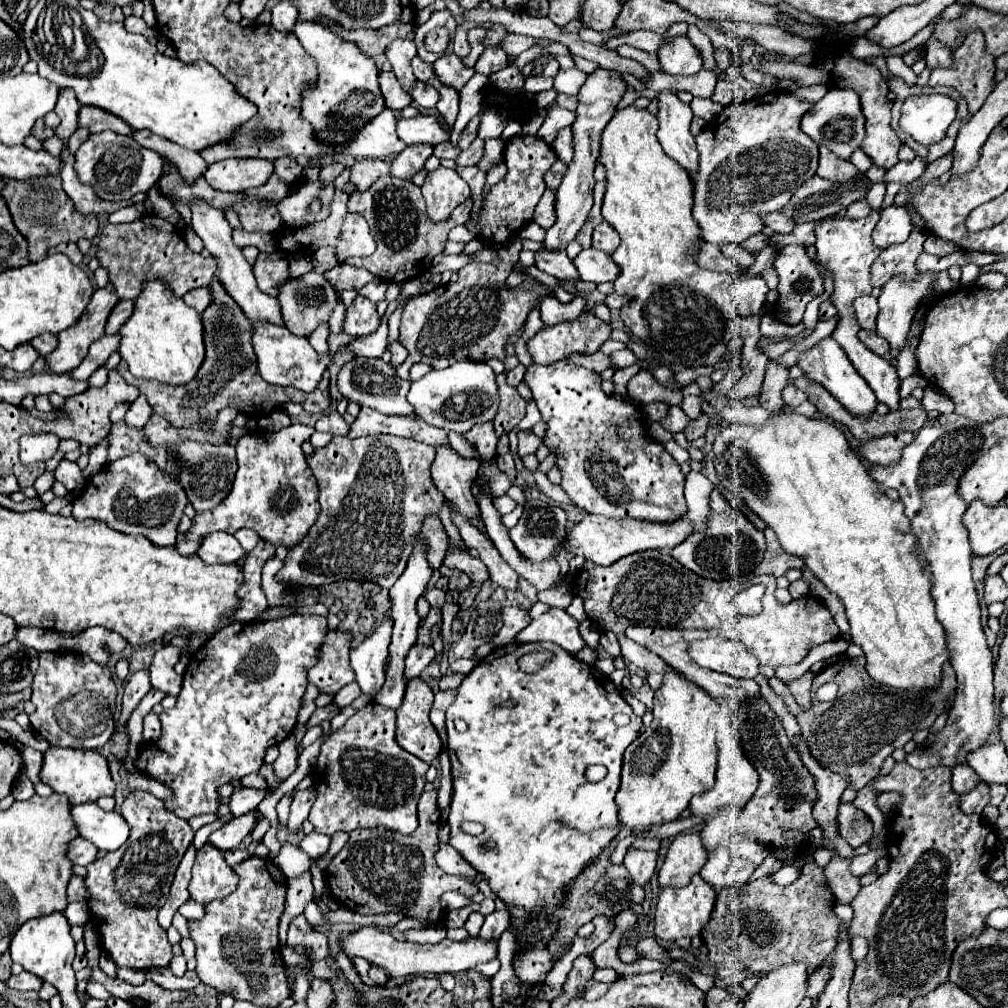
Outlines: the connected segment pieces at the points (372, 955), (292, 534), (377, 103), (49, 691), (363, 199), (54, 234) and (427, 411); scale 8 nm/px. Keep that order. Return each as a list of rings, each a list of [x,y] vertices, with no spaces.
[[[375,925],[357,929],[353,933],[341,933],[339,935],[341,951],[349,957],[363,957],[371,965],[377,965],[381,969],[387,969],[391,977],[403,977],[403,975],[421,975],[421,973],[457,973],[473,969],[477,963],[483,963],[485,959],[497,957],[497,941],[483,943],[477,937],[471,937],[465,943],[457,943],[451,939],[445,939],[445,943],[437,945],[421,945],[411,941],[397,941],[389,935],[389,931],[379,929]]]
[[[293,423],[285,429],[275,433],[255,429],[243,435],[235,449],[237,449],[237,473],[229,495],[213,509],[197,513],[193,517],[193,525],[187,533],[177,535],[175,549],[187,557],[197,551],[197,545],[215,531],[235,533],[239,529],[253,529],[261,539],[271,541],[275,547],[285,545],[291,547],[307,535],[309,527],[319,517],[319,503],[317,503],[317,481],[305,461],[305,453],[301,449],[303,441],[309,441],[315,429]]]
[[[297,23],[293,33],[301,41],[303,49],[319,65],[319,79],[315,87],[305,89],[303,93],[303,119],[315,127],[315,133],[321,141],[337,145],[353,139],[353,131],[357,131],[357,127],[363,127],[369,119],[373,119],[373,115],[385,109],[385,101],[381,99],[381,91],[377,87],[379,71],[375,61],[365,55],[353,41],[345,41],[323,23]]]
[[[73,651],[41,653],[31,689],[31,701],[37,707],[35,713],[29,715],[31,727],[51,745],[97,751],[113,735],[117,687],[109,667],[103,667],[87,655]]]
[[[391,173],[379,177],[371,189],[361,193],[351,193],[347,211],[349,213],[361,213],[365,221],[371,227],[371,235],[377,241],[377,249],[369,257],[353,257],[347,259],[349,265],[365,267],[373,275],[377,275],[383,281],[389,283],[405,283],[411,279],[421,277],[431,269],[431,261],[443,253],[447,243],[447,233],[455,225],[463,225],[469,219],[473,207],[473,199],[469,197],[459,205],[459,209],[453,211],[451,219],[445,223],[429,223],[429,217],[425,215],[425,201],[421,199],[421,189],[413,185],[409,179],[397,179]]]
[[[43,175],[43,177],[31,177],[25,181],[9,179],[3,177],[3,189],[1,197],[5,199],[11,219],[21,235],[27,239],[27,251],[29,251],[29,261],[37,263],[45,259],[47,251],[59,243],[69,243],[69,241],[79,241],[81,237],[93,239],[99,230],[99,222],[95,215],[81,215],[73,201],[67,197],[67,193],[61,187],[61,177],[57,175]]]
[[[459,361],[443,371],[429,371],[419,381],[413,381],[407,401],[425,423],[455,433],[467,433],[477,423],[493,421],[499,407],[499,393],[495,373],[487,363]]]

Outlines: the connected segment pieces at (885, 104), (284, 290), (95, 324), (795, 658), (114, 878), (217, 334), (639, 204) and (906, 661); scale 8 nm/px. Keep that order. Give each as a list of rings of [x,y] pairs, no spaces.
[[[849,51],[841,53],[837,59],[835,59],[835,67],[831,71],[837,87],[841,89],[853,89],[859,97],[861,97],[861,107],[863,107],[863,115],[865,115],[865,129],[867,129],[867,135],[861,143],[861,149],[871,157],[871,161],[879,167],[893,167],[899,159],[897,159],[897,151],[901,147],[901,141],[897,137],[897,133],[891,129],[891,107],[893,107],[893,101],[887,99],[887,83],[883,79],[883,75],[877,71],[877,67],[871,67],[859,59],[855,59]]]
[[[311,271],[301,279],[289,279],[285,285],[281,285],[281,295],[277,299],[281,303],[287,329],[299,337],[307,337],[321,321],[329,319],[329,313],[335,307],[335,289],[325,281],[321,273]]]
[[[103,287],[95,291],[85,313],[79,317],[73,327],[59,333],[59,345],[53,353],[45,355],[45,369],[51,373],[69,373],[73,371],[89,351],[89,345],[103,337],[105,319],[117,303],[117,295],[113,295],[113,287]]]
[[[755,577],[747,583],[741,583],[735,591],[741,591],[753,583],[763,583],[767,585],[767,593],[763,597],[763,611],[757,617],[745,617],[745,615],[735,615],[729,623],[723,623],[721,635],[741,641],[753,655],[759,657],[761,665],[771,665],[771,667],[781,667],[781,665],[795,665],[803,661],[803,657],[809,653],[813,645],[821,645],[827,641],[833,641],[839,637],[839,629],[829,613],[829,609],[815,597],[805,595],[801,599],[793,599],[789,605],[781,605],[775,599],[775,589],[777,585],[771,585],[775,581],[773,577]]]
[[[147,791],[129,793],[123,801],[121,815],[131,827],[131,835],[125,841],[125,845],[87,865],[85,885],[89,889],[89,911],[101,933],[101,947],[109,953],[115,965],[131,969],[167,967],[173,953],[171,953],[171,943],[167,941],[167,931],[157,923],[157,911],[165,905],[175,869],[193,841],[193,829],[181,817],[173,815],[171,811],[165,811],[161,807],[161,799],[155,799]]]
[[[217,277],[213,279],[213,283],[209,283],[209,291],[211,291],[211,305],[201,313],[201,321],[203,321],[203,329],[205,329],[205,361],[199,367],[195,379],[185,383],[185,385],[163,385],[163,383],[157,383],[157,381],[136,381],[132,374],[126,370],[127,373],[124,374],[125,381],[137,385],[139,391],[143,395],[147,395],[147,401],[153,407],[153,411],[157,415],[169,419],[169,423],[173,423],[175,427],[185,427],[185,425],[197,423],[203,417],[215,419],[217,413],[225,407],[237,407],[241,413],[249,415],[249,417],[255,417],[255,415],[259,417],[263,413],[283,409],[285,403],[307,401],[307,397],[311,397],[311,395],[305,395],[305,393],[293,391],[293,389],[281,389],[281,387],[269,385],[261,379],[261,375],[257,373],[257,357],[255,357],[255,351],[253,351],[253,345],[251,345],[251,335],[253,335],[251,321],[245,317],[241,307],[225,291],[225,287],[219,283]]]
[[[629,105],[615,111],[601,135],[601,165],[607,171],[601,215],[603,221],[607,221],[621,237],[621,245],[613,253],[613,261],[621,267],[621,275],[613,285],[615,293],[631,297],[629,305],[621,309],[621,319],[631,333],[657,351],[663,363],[673,371],[699,365],[717,365],[717,361],[727,353],[727,343],[739,335],[737,323],[729,317],[727,303],[719,293],[719,283],[731,283],[735,275],[707,271],[697,265],[695,257],[703,239],[697,221],[691,215],[693,183],[689,175],[685,175],[683,167],[663,155],[655,137],[657,127],[659,123],[655,115],[647,109]]]
[[[785,407],[771,411],[761,427],[731,423],[721,429],[711,453],[717,479],[775,531],[789,555],[801,557],[809,571],[843,601],[851,625],[851,641],[865,651],[867,673],[895,689],[937,687],[941,683],[941,667],[949,661],[949,651],[945,649],[945,631],[935,617],[935,603],[929,593],[929,565],[917,551],[917,539],[913,539],[903,503],[883,495],[859,455],[849,447],[845,433],[835,423],[803,417]]]

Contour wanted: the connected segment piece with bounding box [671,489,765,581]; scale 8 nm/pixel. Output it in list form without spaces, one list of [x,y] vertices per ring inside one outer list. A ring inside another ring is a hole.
[[[715,489],[711,493],[711,519],[709,527],[697,535],[691,535],[683,543],[679,543],[671,555],[681,565],[691,569],[693,573],[705,577],[705,579],[735,579],[751,573],[763,559],[765,551],[765,535],[757,531],[741,513],[737,513],[729,501]]]

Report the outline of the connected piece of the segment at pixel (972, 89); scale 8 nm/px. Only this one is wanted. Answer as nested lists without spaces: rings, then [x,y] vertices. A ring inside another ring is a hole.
[[[977,29],[977,31],[971,31],[967,35],[967,39],[963,41],[963,45],[955,51],[953,55],[953,65],[947,67],[947,69],[933,69],[931,77],[929,77],[929,85],[931,87],[937,87],[937,85],[947,85],[947,87],[955,87],[957,91],[961,91],[961,95],[965,95],[967,103],[969,103],[969,111],[971,113],[977,113],[979,107],[985,103],[987,95],[993,91],[993,77],[995,77],[995,57],[989,55],[985,51],[985,37],[983,33]]]

